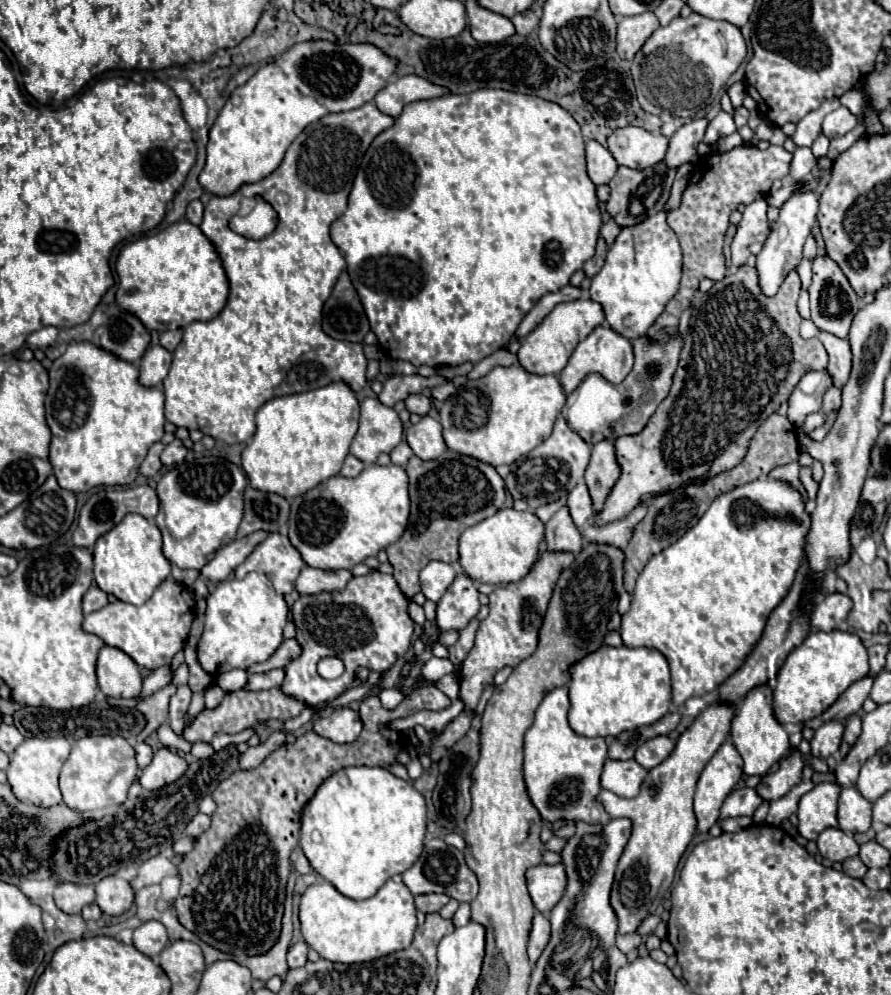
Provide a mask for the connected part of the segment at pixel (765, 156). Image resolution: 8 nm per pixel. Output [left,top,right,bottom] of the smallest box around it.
[647,143,791,339]

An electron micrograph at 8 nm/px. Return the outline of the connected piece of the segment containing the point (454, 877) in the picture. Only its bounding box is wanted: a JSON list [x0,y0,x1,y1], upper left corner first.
[401,837,479,903]

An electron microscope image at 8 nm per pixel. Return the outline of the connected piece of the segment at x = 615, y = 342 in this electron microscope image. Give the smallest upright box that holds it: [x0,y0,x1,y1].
[559,325,633,393]

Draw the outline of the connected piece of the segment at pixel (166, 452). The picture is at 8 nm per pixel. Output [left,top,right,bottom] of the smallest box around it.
[161,439,187,465]

